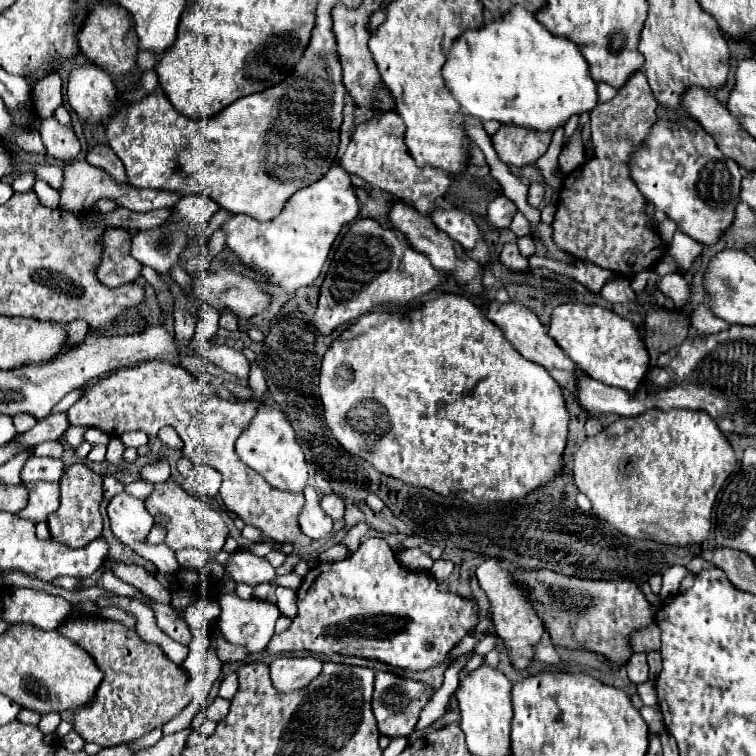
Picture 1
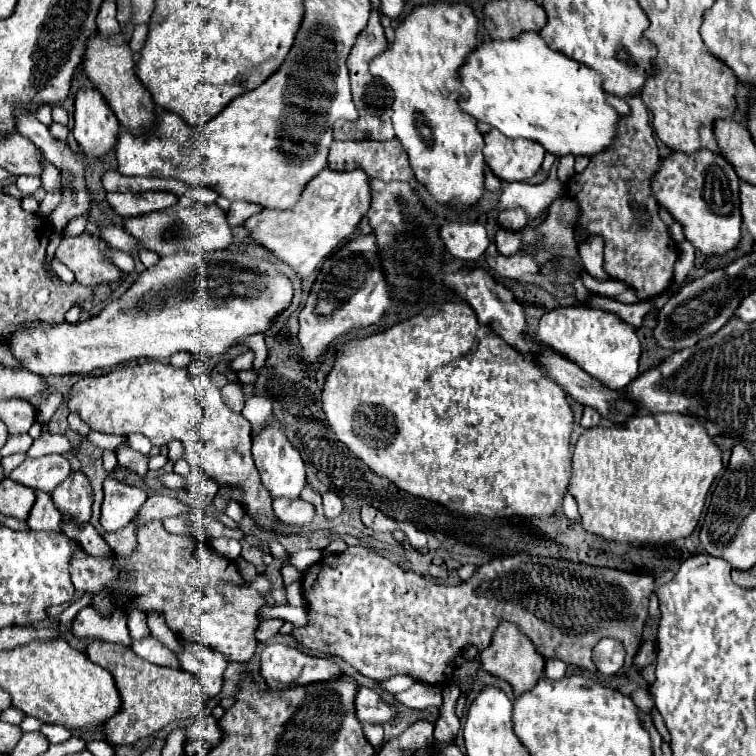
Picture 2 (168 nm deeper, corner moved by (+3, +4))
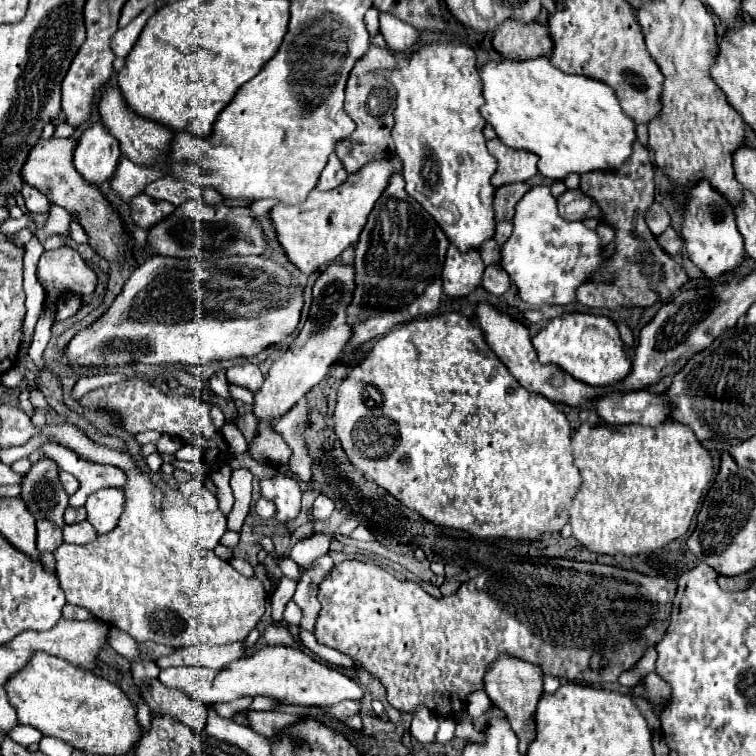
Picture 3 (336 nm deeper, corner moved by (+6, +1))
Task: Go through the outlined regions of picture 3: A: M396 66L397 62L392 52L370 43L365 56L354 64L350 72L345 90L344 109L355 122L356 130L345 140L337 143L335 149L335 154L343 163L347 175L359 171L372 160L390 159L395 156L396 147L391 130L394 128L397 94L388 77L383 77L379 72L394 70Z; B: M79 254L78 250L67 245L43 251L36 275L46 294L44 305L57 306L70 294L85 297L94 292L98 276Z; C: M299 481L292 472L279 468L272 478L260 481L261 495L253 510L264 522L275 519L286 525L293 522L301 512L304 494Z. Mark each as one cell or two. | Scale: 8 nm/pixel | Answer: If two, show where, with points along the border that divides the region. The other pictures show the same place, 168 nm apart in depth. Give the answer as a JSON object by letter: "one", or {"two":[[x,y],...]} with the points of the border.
{"A":"one","B":"one","C":{"two":[[262,497],[266,497],[274,505],[274,518]]}}

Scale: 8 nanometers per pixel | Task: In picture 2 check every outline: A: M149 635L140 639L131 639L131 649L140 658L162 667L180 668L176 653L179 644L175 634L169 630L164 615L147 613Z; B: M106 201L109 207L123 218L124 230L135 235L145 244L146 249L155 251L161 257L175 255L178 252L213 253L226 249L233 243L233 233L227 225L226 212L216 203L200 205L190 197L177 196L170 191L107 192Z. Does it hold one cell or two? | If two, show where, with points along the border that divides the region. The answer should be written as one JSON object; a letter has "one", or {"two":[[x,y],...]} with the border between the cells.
{"A":{"two":[[150,634],[153,634],[163,642],[174,654]]},"B":{"two":[[179,196],[173,204],[160,210],[123,218]]}}

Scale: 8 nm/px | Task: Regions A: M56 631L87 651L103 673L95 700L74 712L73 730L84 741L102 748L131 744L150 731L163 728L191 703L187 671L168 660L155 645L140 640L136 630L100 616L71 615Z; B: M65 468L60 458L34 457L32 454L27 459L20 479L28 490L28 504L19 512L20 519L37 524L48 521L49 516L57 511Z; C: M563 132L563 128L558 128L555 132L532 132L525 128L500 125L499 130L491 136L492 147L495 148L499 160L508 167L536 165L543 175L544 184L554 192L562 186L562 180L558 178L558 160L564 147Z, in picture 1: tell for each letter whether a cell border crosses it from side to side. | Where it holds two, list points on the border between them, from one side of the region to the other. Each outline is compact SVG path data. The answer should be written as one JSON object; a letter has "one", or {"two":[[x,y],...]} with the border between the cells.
{"A":"one","B":{"two":[[24,483],[44,480],[59,484]]},"C":{"two":[[553,132],[546,151],[535,164]]}}

